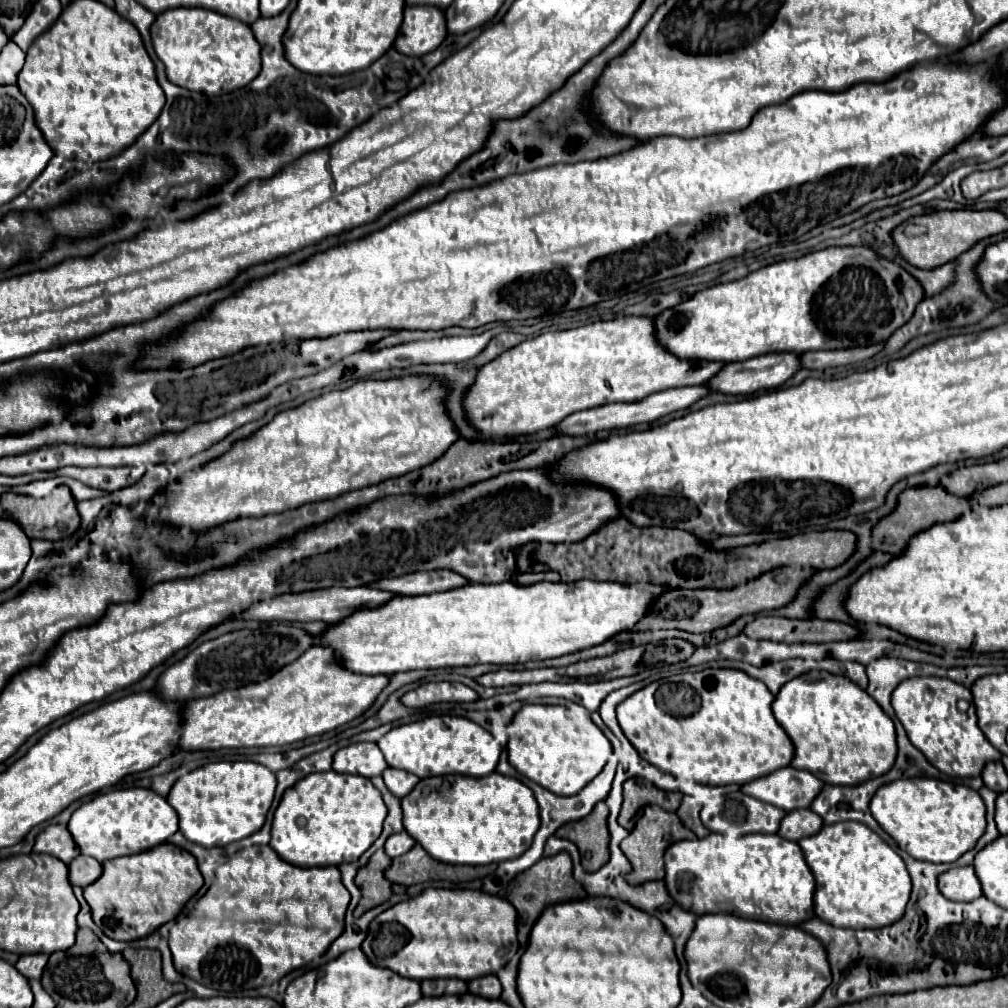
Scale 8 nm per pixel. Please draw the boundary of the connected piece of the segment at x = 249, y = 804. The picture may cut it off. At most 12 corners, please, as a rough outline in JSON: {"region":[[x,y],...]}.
{"region":[[215,762],[181,776],[167,802],[205,848],[261,830],[275,774]]}

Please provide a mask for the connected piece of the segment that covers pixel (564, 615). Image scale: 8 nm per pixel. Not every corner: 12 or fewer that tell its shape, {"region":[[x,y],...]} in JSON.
{"region":[[467,584],[315,636],[349,670],[523,664],[631,630],[667,584]]}

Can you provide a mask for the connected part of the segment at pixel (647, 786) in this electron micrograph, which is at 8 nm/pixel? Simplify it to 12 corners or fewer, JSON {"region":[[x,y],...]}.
{"region":[[629,778],[623,784],[619,824],[635,826],[637,812],[655,802],[659,788],[647,780]]}

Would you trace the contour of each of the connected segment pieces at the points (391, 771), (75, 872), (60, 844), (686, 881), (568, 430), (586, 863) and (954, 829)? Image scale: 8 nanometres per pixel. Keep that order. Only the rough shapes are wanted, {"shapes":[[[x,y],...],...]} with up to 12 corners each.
{"shapes":[[[387,768],[385,786],[397,798],[407,796],[419,782],[415,774]],[[91,856],[69,864],[73,886],[85,888],[101,876],[101,864]],[[55,824],[37,836],[33,852],[69,864],[79,854],[67,826]],[[777,834],[673,842],[665,886],[699,916],[797,926],[813,874]],[[671,388],[631,404],[581,410],[557,434],[631,428],[685,410],[709,390]],[[609,808],[593,812],[555,832],[581,852],[585,872],[609,860]],[[905,778],[875,792],[879,826],[915,860],[955,862],[985,832],[973,788]]]}

